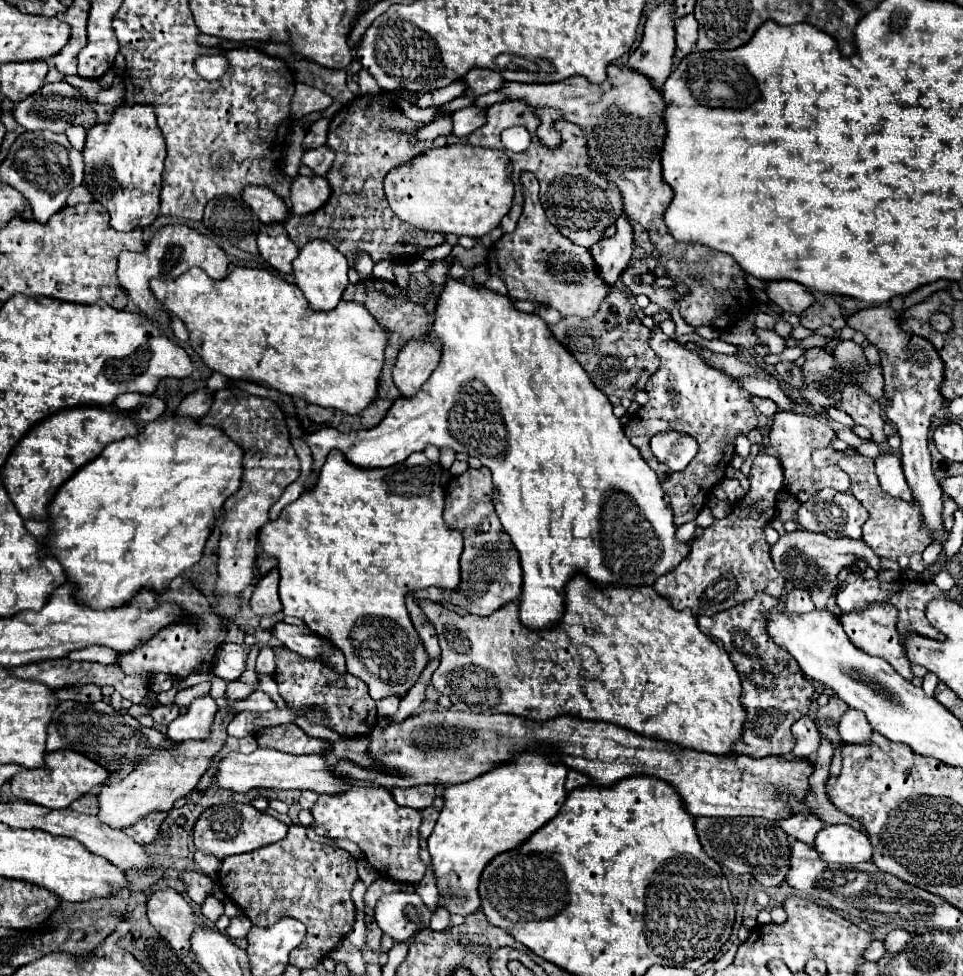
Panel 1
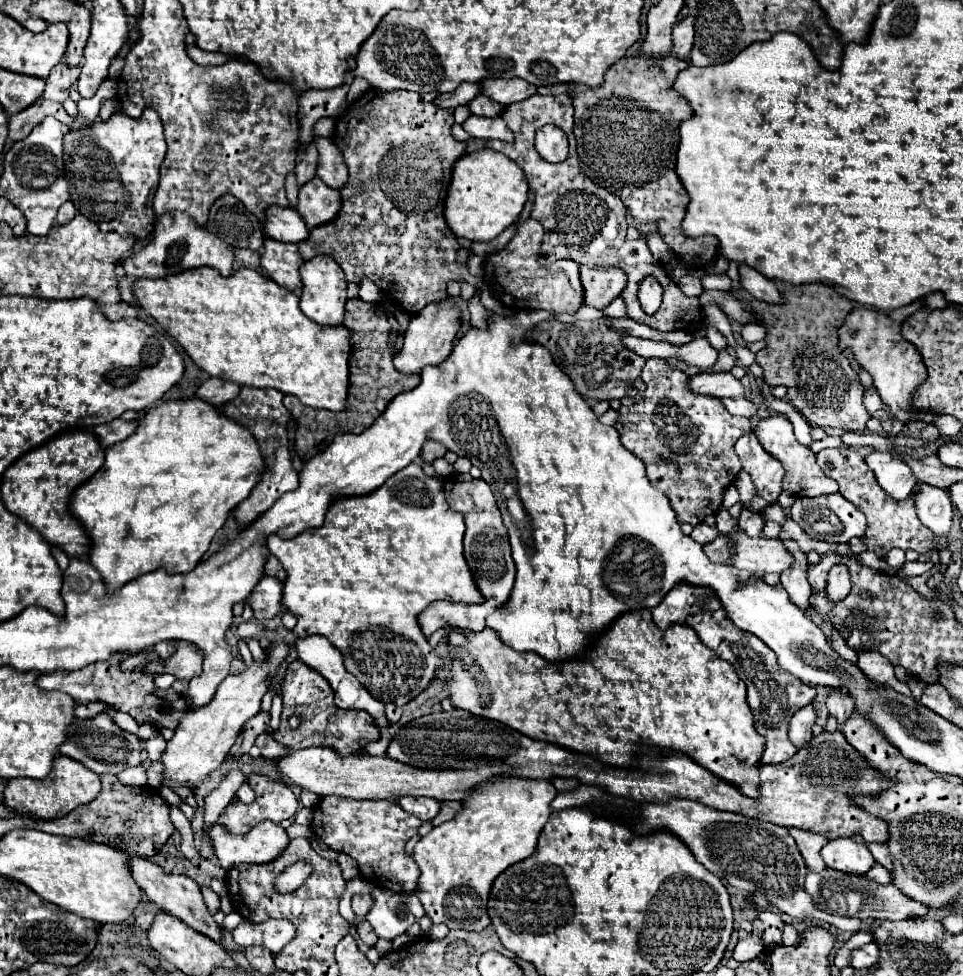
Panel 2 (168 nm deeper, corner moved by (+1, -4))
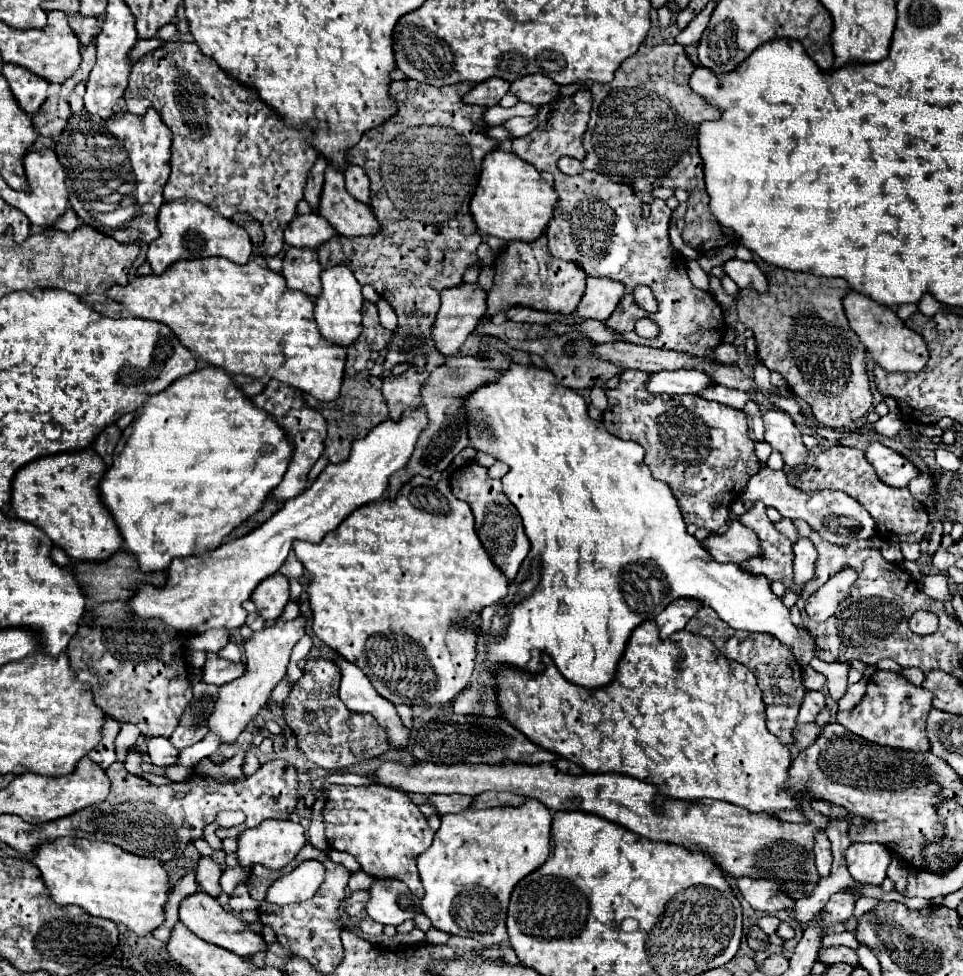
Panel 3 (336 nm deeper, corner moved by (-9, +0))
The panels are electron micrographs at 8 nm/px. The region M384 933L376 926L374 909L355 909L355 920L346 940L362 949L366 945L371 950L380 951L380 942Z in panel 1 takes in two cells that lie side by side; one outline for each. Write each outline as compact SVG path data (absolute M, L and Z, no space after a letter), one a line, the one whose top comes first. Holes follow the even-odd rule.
M364 909L366 924L366 946L371 950L380 951L380 942L384 933L376 926L374 920L374 909Z
M355 909L355 920L351 930L346 935L346 940L362 949L366 945L366 924L364 910Z

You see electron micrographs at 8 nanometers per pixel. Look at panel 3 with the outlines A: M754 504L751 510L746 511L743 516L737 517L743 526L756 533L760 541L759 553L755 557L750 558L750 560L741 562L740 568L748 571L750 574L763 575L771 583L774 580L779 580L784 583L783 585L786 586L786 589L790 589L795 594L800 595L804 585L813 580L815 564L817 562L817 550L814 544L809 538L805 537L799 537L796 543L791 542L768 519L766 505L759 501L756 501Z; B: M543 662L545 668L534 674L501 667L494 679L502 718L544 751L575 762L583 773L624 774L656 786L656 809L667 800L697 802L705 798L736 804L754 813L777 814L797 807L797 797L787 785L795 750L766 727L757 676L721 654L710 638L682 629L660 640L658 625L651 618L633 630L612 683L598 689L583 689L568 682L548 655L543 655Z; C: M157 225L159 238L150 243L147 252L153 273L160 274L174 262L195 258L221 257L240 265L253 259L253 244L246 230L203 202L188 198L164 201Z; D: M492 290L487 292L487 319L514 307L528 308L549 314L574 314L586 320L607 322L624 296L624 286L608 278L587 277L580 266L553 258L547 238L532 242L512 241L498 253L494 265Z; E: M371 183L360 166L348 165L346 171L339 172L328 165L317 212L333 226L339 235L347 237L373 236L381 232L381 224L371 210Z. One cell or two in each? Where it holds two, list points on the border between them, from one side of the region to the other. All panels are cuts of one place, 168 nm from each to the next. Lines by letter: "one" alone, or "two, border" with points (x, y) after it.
A: two, border (793, 543), (792, 579), (802, 587)
B: one
C: one
D: two, border (587, 277), (584, 291), (574, 313)
E: two, border (343, 172), (345, 189), (370, 207)

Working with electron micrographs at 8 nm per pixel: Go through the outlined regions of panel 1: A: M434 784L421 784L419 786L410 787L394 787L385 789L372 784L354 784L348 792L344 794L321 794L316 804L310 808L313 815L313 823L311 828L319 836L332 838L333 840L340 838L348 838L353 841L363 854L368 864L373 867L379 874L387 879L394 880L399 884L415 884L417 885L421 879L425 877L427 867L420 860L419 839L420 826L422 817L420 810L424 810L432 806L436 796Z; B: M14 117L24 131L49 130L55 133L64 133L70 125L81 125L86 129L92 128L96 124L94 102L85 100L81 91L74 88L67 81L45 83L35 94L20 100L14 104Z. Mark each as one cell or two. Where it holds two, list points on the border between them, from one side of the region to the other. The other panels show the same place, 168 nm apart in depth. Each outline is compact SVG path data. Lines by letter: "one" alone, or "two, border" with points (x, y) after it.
A: two, border (390, 789), (391, 796), (400, 805), (419, 811)
B: one

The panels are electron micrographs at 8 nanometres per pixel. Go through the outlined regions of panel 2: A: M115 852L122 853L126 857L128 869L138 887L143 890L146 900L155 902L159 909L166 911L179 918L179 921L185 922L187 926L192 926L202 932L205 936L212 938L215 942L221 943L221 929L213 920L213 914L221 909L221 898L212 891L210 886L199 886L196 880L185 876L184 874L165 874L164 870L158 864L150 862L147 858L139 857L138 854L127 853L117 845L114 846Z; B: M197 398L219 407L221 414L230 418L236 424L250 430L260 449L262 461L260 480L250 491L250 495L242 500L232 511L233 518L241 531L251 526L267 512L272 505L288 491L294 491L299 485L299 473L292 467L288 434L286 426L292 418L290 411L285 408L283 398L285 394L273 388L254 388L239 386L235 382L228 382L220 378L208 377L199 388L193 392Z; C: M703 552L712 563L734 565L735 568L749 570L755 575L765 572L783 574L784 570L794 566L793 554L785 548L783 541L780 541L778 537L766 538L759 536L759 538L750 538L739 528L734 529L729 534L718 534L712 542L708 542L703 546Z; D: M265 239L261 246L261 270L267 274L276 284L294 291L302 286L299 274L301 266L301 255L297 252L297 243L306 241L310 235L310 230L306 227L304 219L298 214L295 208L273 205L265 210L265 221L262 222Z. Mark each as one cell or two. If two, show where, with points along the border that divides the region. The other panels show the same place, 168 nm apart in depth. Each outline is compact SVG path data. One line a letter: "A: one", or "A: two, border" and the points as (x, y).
A: two, border (201, 886), (200, 891), (203, 902), (212, 914)
B: two, border (241, 386), (231, 400), (222, 403), (219, 407)
C: two, border (729, 534), (734, 544), (733, 564)
D: two, border (265, 237), (281, 241), (296, 244)

